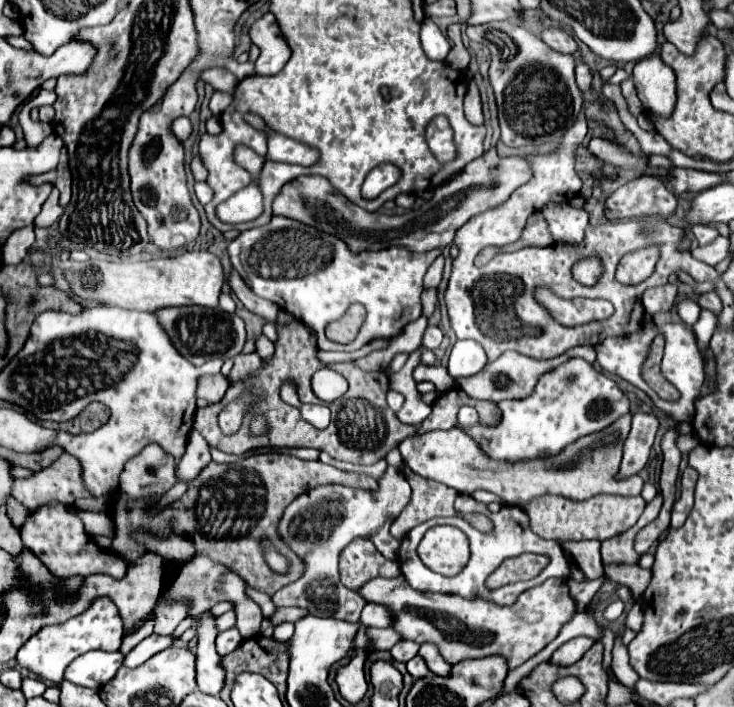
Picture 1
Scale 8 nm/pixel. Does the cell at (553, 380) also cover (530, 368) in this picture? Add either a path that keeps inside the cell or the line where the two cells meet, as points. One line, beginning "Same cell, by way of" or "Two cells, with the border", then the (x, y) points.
Two cells, with the border (498, 405), (503, 400), (523, 399), (530, 396), (544, 373), (562, 366), (570, 359), (580, 358), (593, 364)

